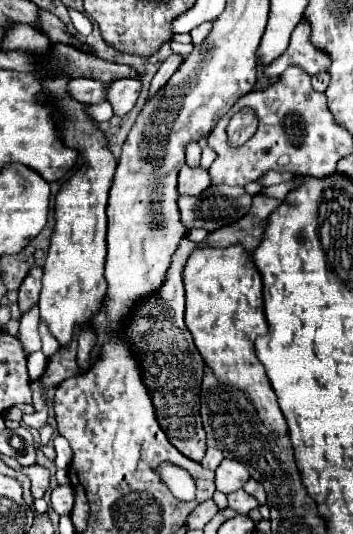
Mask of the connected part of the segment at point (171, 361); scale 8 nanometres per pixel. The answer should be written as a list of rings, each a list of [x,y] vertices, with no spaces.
[[[182,239],[182,245],[170,265],[166,285],[162,285],[162,289],[154,297],[148,297],[146,303],[134,311],[134,315],[126,325],[124,335],[132,343],[136,355],[140,357],[144,381],[152,393],[160,427],[164,429],[172,445],[180,449],[182,455],[200,463],[206,453],[206,431],[200,419],[200,383],[204,373],[204,359],[200,357],[194,339],[188,327],[184,325],[184,283],[182,283],[182,269],[194,247],[196,243],[192,243],[190,239]]]

